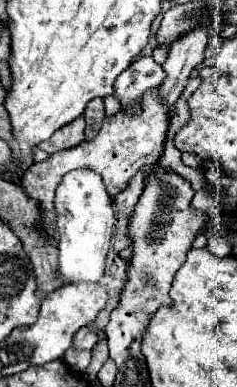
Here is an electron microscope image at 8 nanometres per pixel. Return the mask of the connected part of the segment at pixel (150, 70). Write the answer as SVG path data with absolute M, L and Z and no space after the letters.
M142 56L132 62L114 82L114 96L120 100L120 110L124 114L142 112L142 96L152 88L158 88L164 76L166 72L152 60L152 56Z

